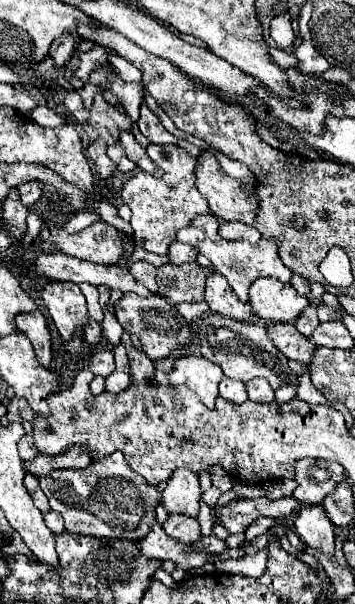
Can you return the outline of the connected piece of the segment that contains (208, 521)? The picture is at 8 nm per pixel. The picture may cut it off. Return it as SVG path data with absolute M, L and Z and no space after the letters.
M201 497L200 510L197 517L197 520L201 527L201 537L205 537L211 534L213 527L211 511L212 511L211 507L209 507Z

